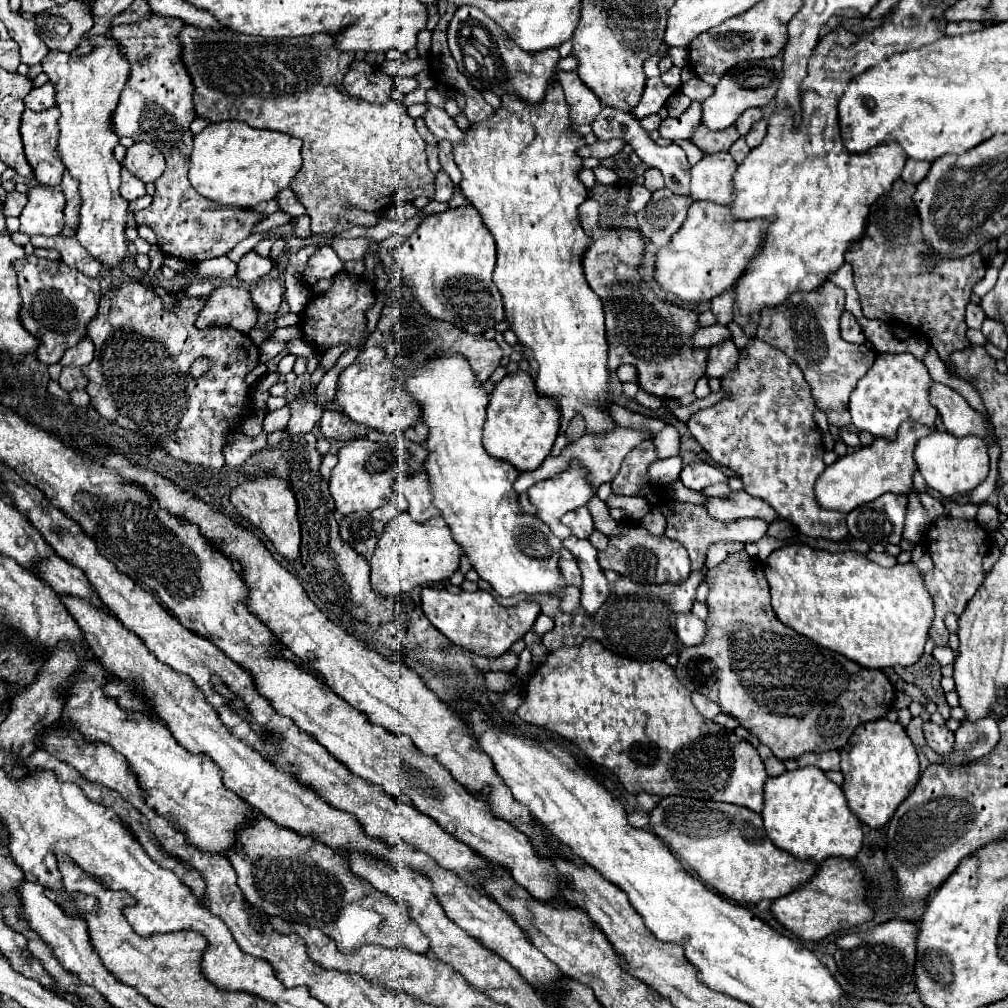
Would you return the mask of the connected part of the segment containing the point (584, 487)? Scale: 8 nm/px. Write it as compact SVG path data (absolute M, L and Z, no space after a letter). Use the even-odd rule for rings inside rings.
M569 463L561 475L553 475L553 479L545 479L529 487L529 499L539 509L537 517L547 523L553 535L559 539L571 535L571 531L563 527L559 519L567 511L587 505L593 495L595 491L589 487L589 479L585 479L585 471L581 471L577 463Z

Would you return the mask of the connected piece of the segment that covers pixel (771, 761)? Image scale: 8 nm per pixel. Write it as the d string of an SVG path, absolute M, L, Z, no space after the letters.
M759 745L757 751L759 751L759 755L761 755L761 759L763 759L765 767L767 767L767 773L769 773L771 777L777 777L777 775L781 775L781 773L785 771L783 761L777 759L777 757L775 757L775 755L765 747L765 745Z

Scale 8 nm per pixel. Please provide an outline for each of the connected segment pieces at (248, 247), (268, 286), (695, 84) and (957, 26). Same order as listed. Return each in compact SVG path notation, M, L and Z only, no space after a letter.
M249 235L247 239L243 239L243 241L241 241L241 243L239 243L239 245L237 245L237 247L235 247L231 253L229 253L229 259L237 263L237 261L239 261L239 259L241 259L245 253L253 251L253 247L255 247L255 245L257 245L261 239L263 239L263 235Z
M279 279L261 281L251 291L251 297L253 297L253 303L259 309L259 313L277 313L281 297L283 297L283 285Z
M695 77L695 79L687 81L687 83L683 83L681 93L685 93L693 101L701 101L701 99L705 99L705 97L709 97L713 93L713 85L707 85L705 81Z
M953 21L953 23L947 25L945 33L947 35L963 35L963 33L975 33L979 29L983 29L981 23L973 23L973 21Z

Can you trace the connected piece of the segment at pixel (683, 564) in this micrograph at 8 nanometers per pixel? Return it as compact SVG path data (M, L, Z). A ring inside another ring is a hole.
M621 521L621 535L611 535L605 551L599 551L597 561L603 569L617 571L619 575L629 577L635 583L663 585L663 583L681 583L689 577L689 555L681 543L669 539L667 535L651 535L647 529L633 525L633 521Z

